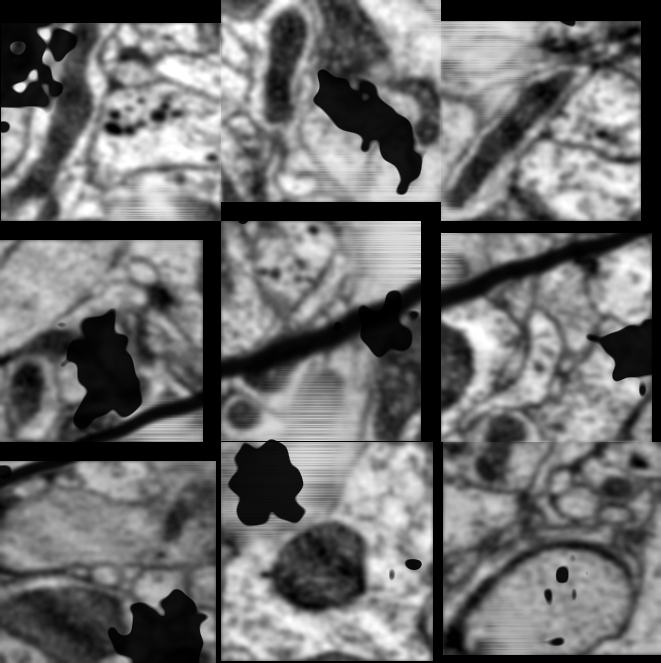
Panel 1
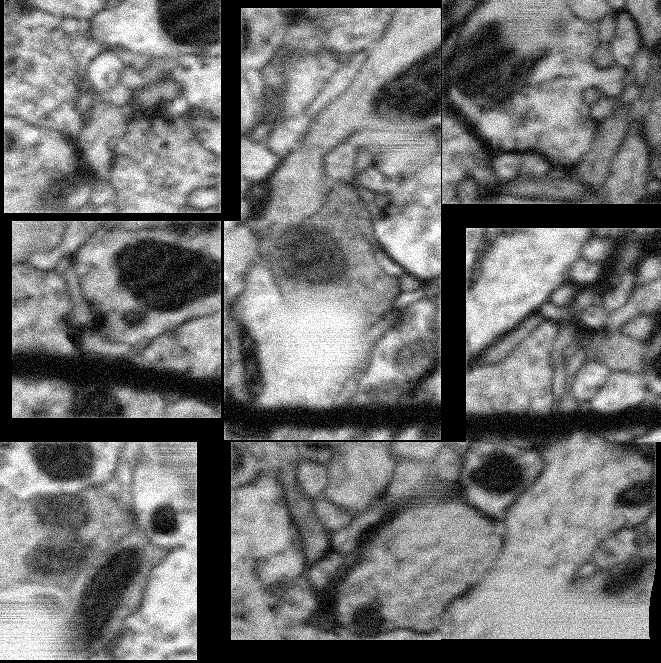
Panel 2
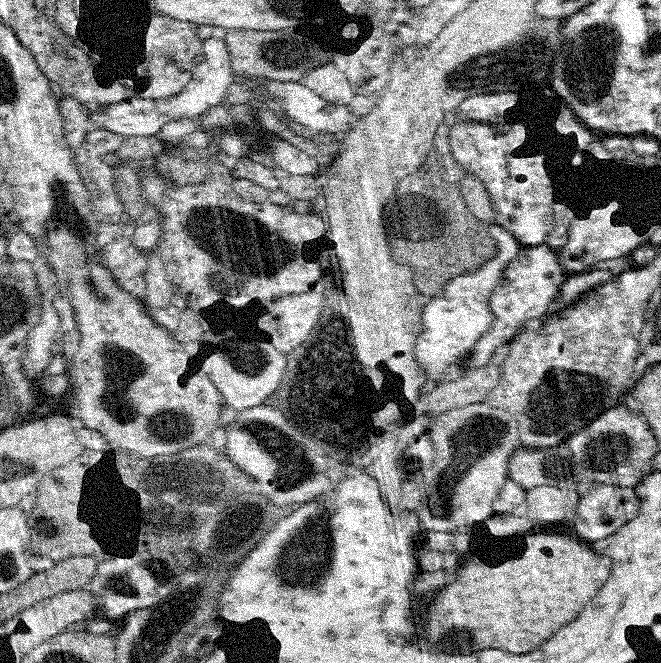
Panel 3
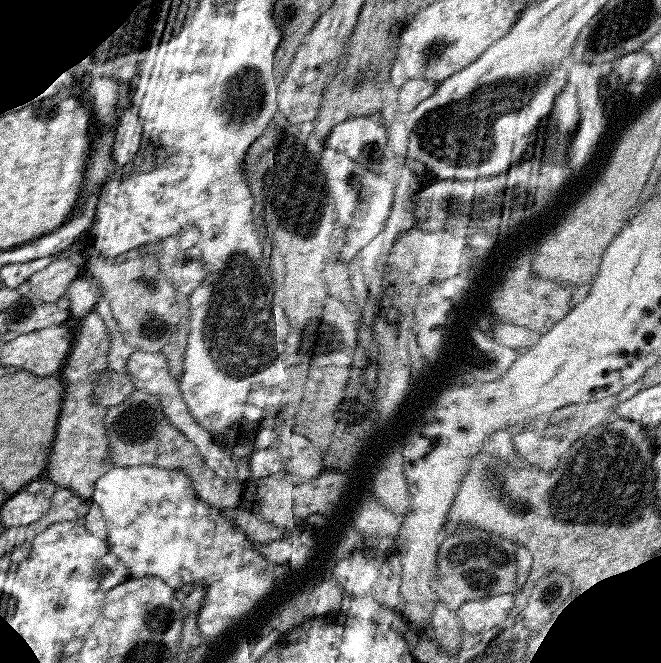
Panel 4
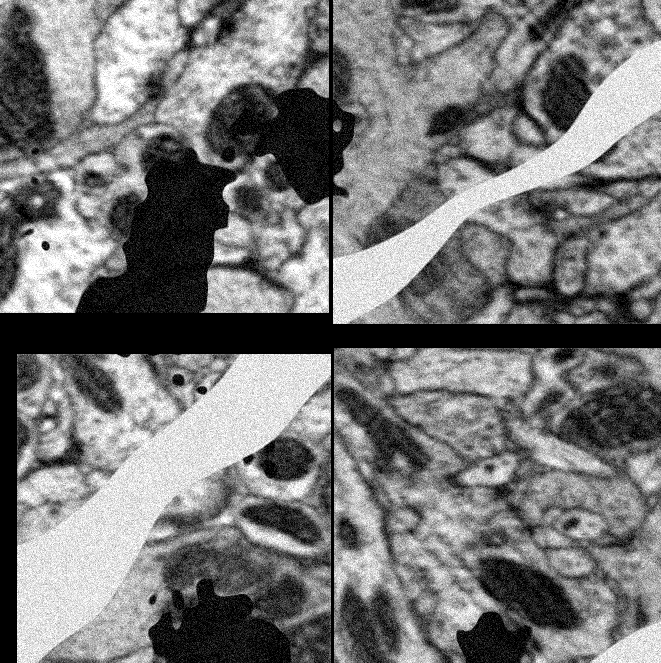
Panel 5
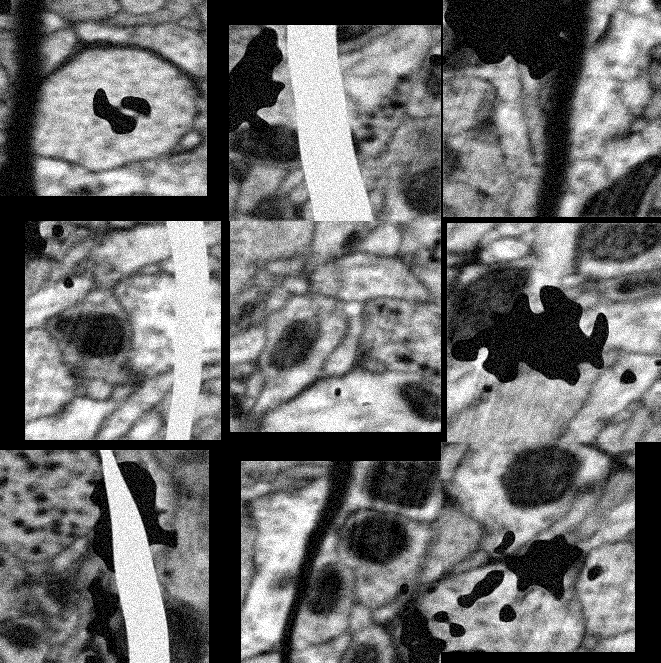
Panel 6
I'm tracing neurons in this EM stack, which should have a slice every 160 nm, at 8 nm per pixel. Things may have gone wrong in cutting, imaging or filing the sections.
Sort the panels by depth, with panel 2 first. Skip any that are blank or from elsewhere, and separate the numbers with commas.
2, 3, 5, 1, 4, 6

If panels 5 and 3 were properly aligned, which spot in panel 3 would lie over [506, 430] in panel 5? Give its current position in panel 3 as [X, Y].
[197, 57]

